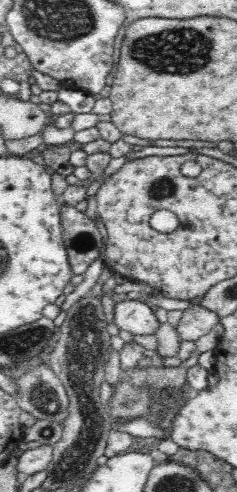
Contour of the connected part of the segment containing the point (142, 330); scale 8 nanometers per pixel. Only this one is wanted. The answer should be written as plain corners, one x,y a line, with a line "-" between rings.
124,300
114,307
113,323
132,335
156,335
160,323
152,308
140,300

